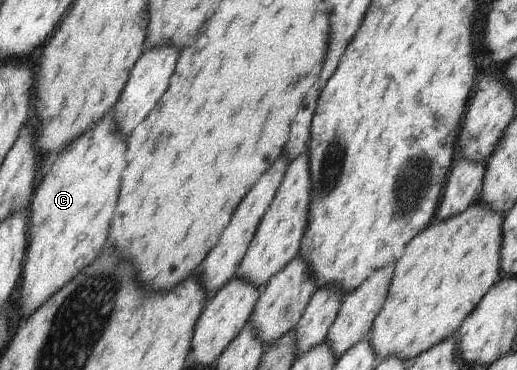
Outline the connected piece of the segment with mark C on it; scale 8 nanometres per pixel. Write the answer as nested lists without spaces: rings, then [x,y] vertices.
[[[108,113],[93,128],[84,132],[59,153],[50,171],[36,187],[28,207],[28,242],[20,279],[22,320],[31,316],[98,257],[98,253],[94,251],[100,251],[106,243],[110,219],[118,201],[122,174],[127,166],[126,148],[126,138],[117,131],[113,116]]]

